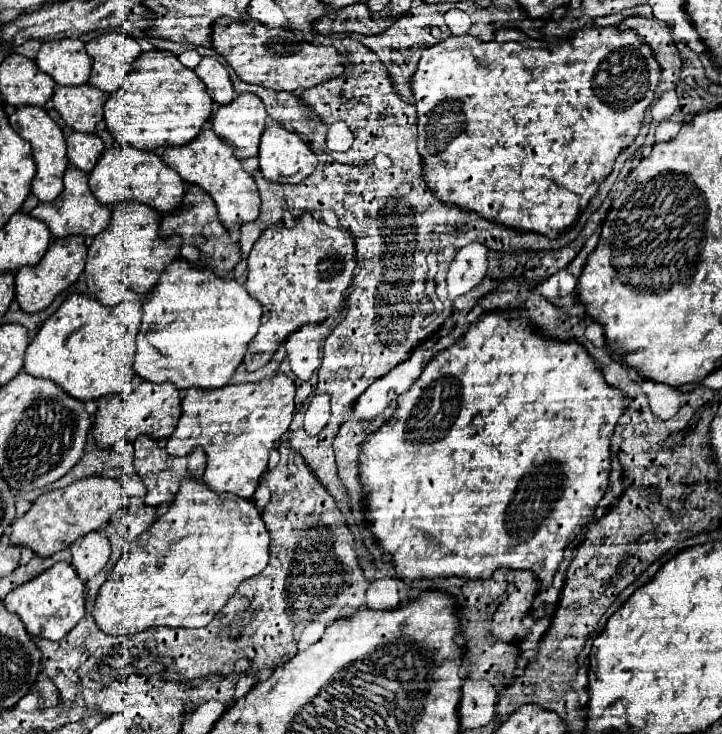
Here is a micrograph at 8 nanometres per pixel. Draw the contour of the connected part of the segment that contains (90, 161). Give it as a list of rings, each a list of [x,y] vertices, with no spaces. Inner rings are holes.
[[[72,132],[68,138],[68,158],[70,164],[86,174],[90,174],[100,160],[100,154],[104,150],[102,140],[96,134],[82,134],[82,132]]]

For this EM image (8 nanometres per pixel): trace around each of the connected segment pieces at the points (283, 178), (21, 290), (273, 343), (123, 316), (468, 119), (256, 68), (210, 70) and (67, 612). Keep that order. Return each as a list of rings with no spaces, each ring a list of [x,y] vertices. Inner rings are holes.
[[[266,126],[258,158],[262,176],[276,184],[300,184],[318,164],[310,146],[296,132],[280,126]]]
[[[66,236],[64,240],[54,240],[54,244],[48,248],[38,266],[28,266],[16,272],[16,302],[20,304],[22,310],[28,310],[32,314],[46,310],[60,292],[64,292],[78,280],[78,276],[84,270],[84,262],[86,244],[82,236]]]
[[[312,214],[296,220],[294,228],[282,224],[266,228],[248,256],[246,290],[262,304],[262,324],[250,342],[244,366],[254,372],[268,364],[282,342],[300,326],[326,322],[344,308],[344,292],[354,278],[354,242],[348,230],[330,228]]]
[[[72,294],[54,312],[26,350],[24,372],[36,378],[52,380],[72,398],[86,402],[106,394],[130,394],[134,390],[134,350],[142,318],[142,300],[130,294],[118,306],[102,306],[96,298]]]
[[[504,28],[496,34],[492,42],[480,42],[474,36],[448,36],[446,40],[424,48],[416,72],[410,78],[412,96],[418,112],[418,152],[422,158],[422,172],[428,188],[444,204],[454,204],[462,210],[480,214],[484,220],[508,226],[520,232],[536,232],[548,238],[558,238],[566,228],[574,224],[578,214],[588,206],[590,198],[598,192],[598,186],[612,172],[618,154],[634,142],[640,132],[646,108],[654,102],[654,90],[660,80],[660,66],[652,56],[652,50],[632,32],[618,28],[584,28],[572,38],[560,42],[538,42],[524,36],[524,32],[514,28]],[[444,102],[460,102],[460,114],[452,110],[440,110]]]
[[[220,18],[212,24],[212,30],[212,47],[228,62],[238,78],[248,84],[258,84],[272,90],[300,92],[332,80],[344,72],[344,66],[340,64],[344,56],[338,54],[334,46],[290,42],[290,30],[284,28],[266,28],[251,18]]]
[[[202,58],[202,62],[194,68],[194,72],[200,76],[200,80],[206,84],[208,94],[216,104],[228,104],[236,98],[236,92],[232,88],[228,70],[216,60],[216,58]]]
[[[58,562],[50,570],[32,578],[30,582],[14,588],[6,596],[4,606],[8,608],[8,612],[16,614],[24,622],[30,636],[62,640],[84,616],[84,596],[86,596],[86,586],[78,578],[76,570],[66,562]]]

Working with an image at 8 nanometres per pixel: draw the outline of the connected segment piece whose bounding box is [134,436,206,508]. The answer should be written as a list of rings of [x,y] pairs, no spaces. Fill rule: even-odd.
[[[142,436],[134,442],[134,470],[140,476],[140,480],[146,484],[146,498],[144,504],[148,506],[162,506],[162,504],[170,504],[180,488],[180,482],[184,478],[194,478],[194,480],[202,480],[202,474],[206,470],[206,454],[202,448],[194,448],[194,452],[186,458],[170,458],[170,454],[160,446],[160,442],[150,440],[148,436]]]

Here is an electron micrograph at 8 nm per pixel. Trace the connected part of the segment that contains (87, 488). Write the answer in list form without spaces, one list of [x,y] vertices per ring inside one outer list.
[[[90,476],[80,482],[74,482],[68,488],[52,490],[42,494],[32,508],[22,516],[16,518],[10,532],[10,544],[12,546],[26,546],[40,558],[48,558],[64,548],[68,548],[78,538],[86,536],[88,532],[100,530],[110,516],[128,506],[128,496],[116,478],[102,478],[102,476]]]

